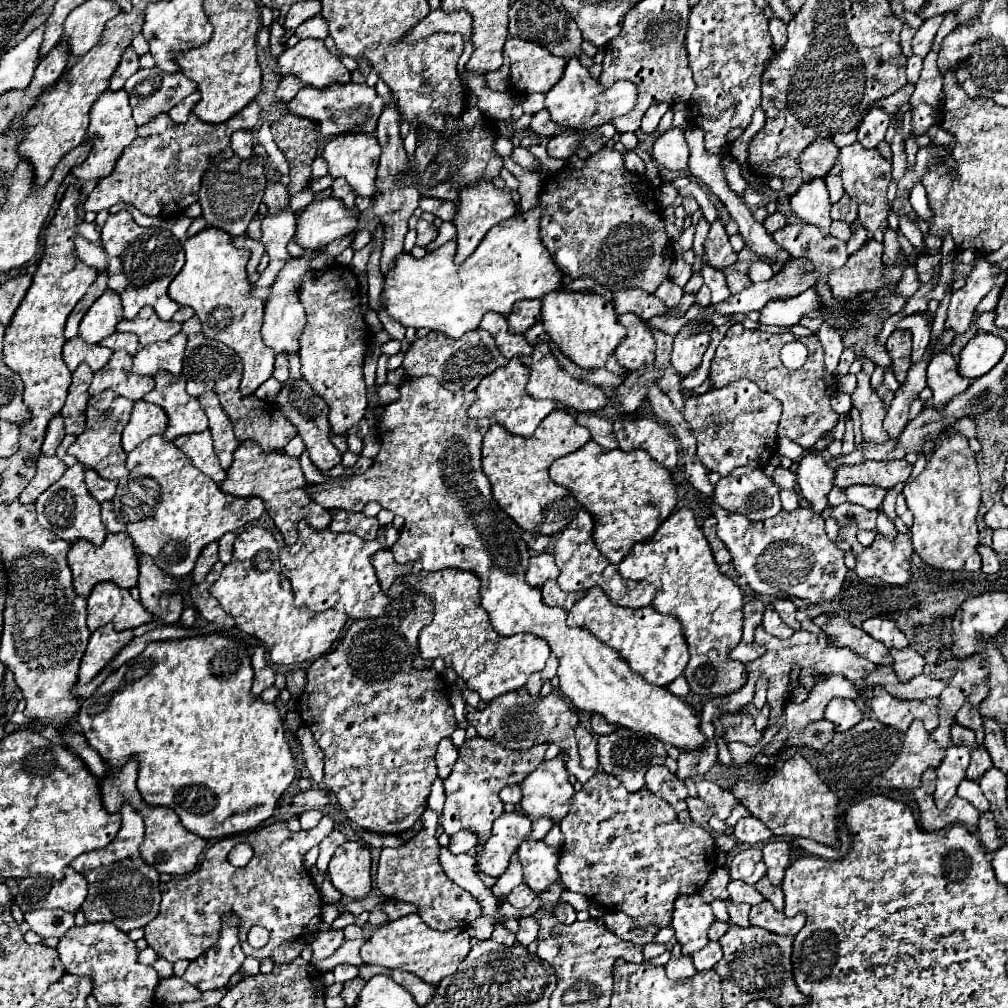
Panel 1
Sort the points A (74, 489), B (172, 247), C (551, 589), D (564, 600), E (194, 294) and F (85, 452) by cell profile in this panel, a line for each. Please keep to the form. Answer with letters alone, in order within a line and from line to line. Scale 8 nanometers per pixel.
A
B
C D
E
F

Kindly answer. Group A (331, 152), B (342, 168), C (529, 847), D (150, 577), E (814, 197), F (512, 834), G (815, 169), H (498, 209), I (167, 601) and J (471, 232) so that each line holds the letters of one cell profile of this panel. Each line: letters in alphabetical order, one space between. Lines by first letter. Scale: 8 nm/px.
A B
C
D I
E
F
G
H J

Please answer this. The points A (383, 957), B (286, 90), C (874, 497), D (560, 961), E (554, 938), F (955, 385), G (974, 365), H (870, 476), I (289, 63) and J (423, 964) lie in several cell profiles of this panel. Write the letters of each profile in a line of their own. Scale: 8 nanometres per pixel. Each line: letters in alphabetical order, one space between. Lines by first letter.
A J
B
C
D E
F
G
H
I

